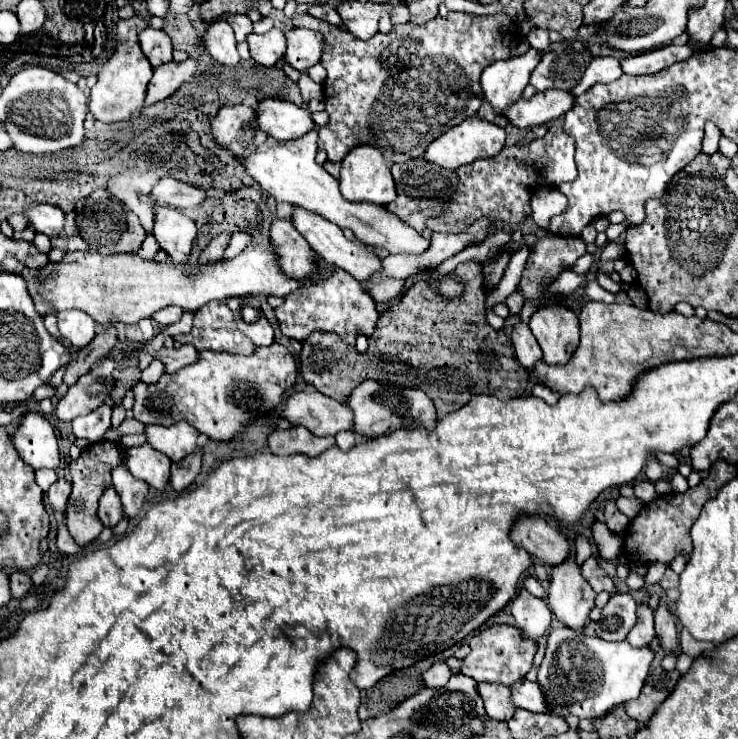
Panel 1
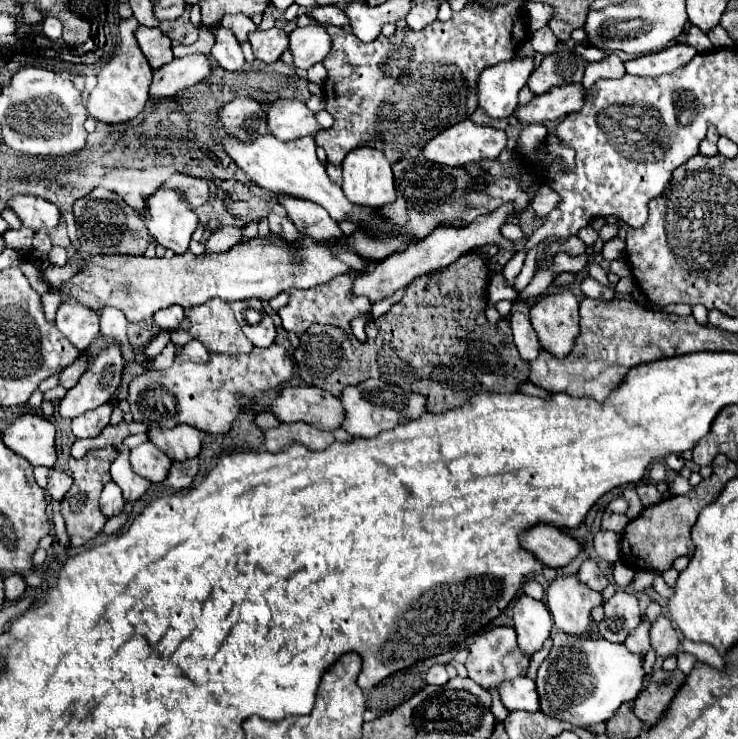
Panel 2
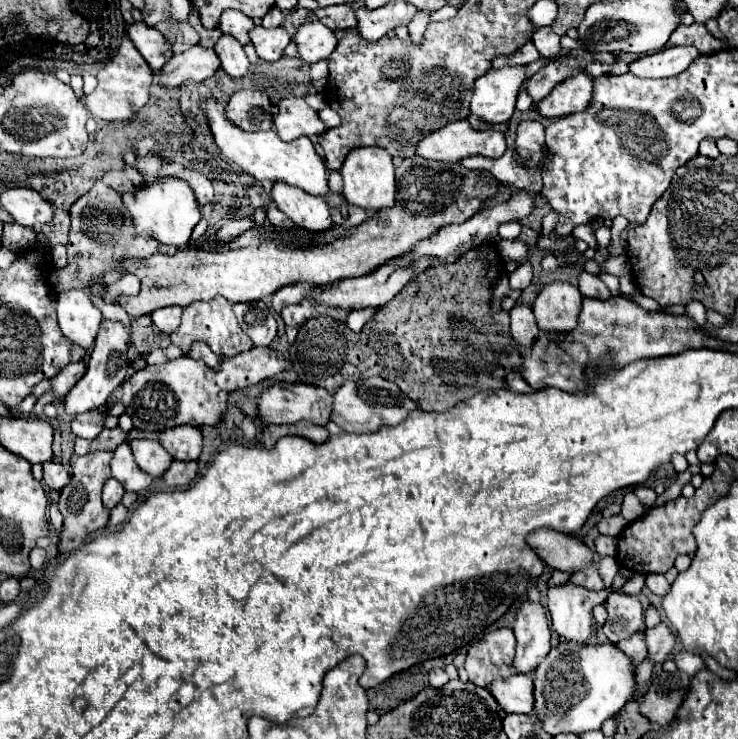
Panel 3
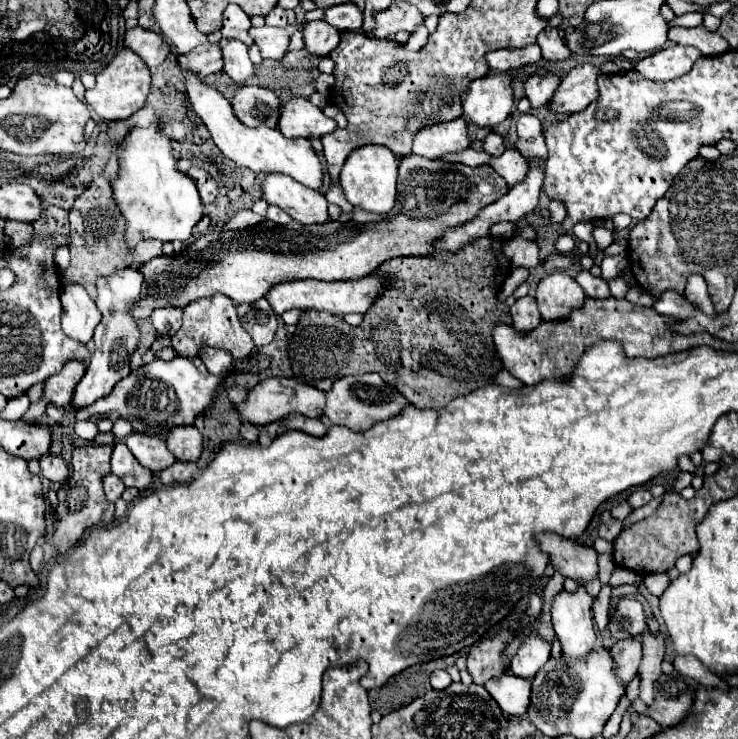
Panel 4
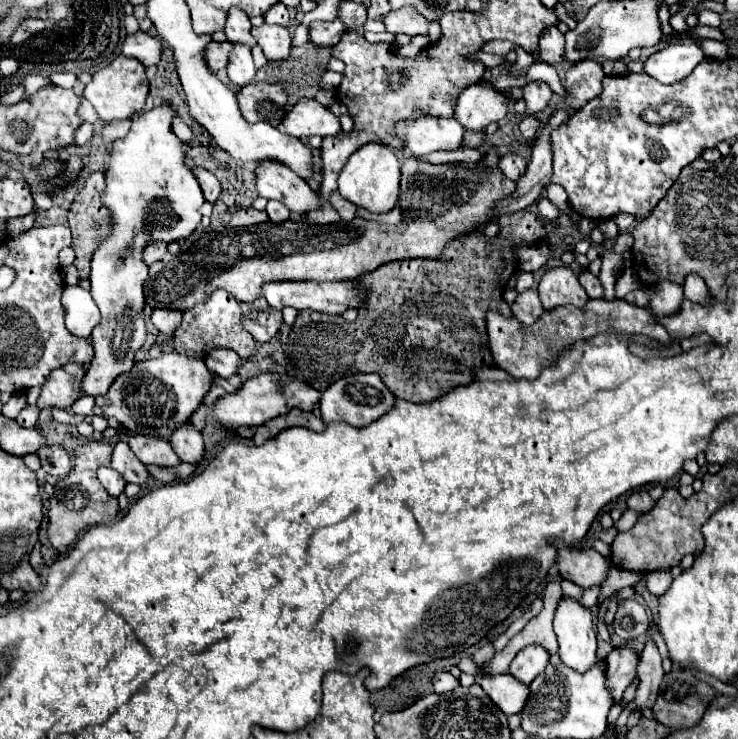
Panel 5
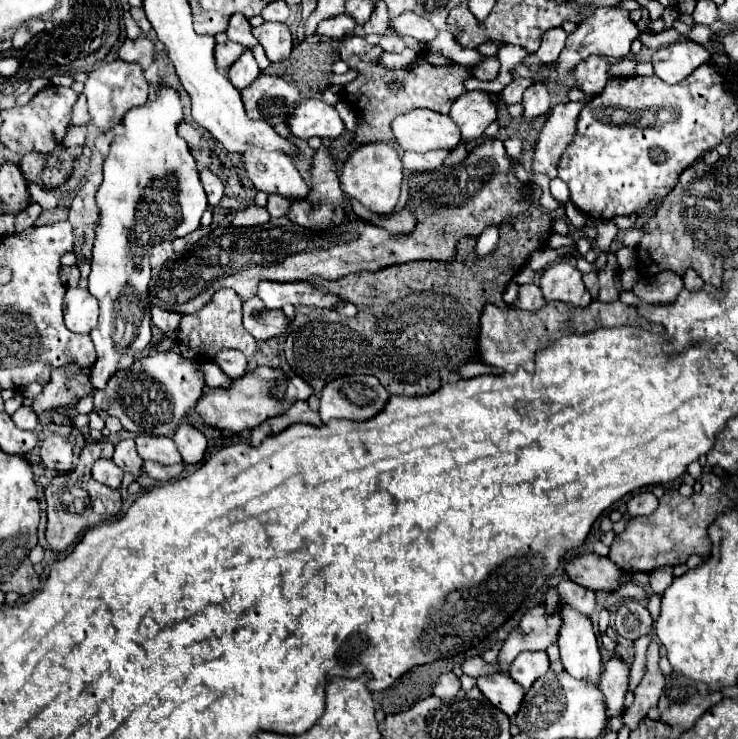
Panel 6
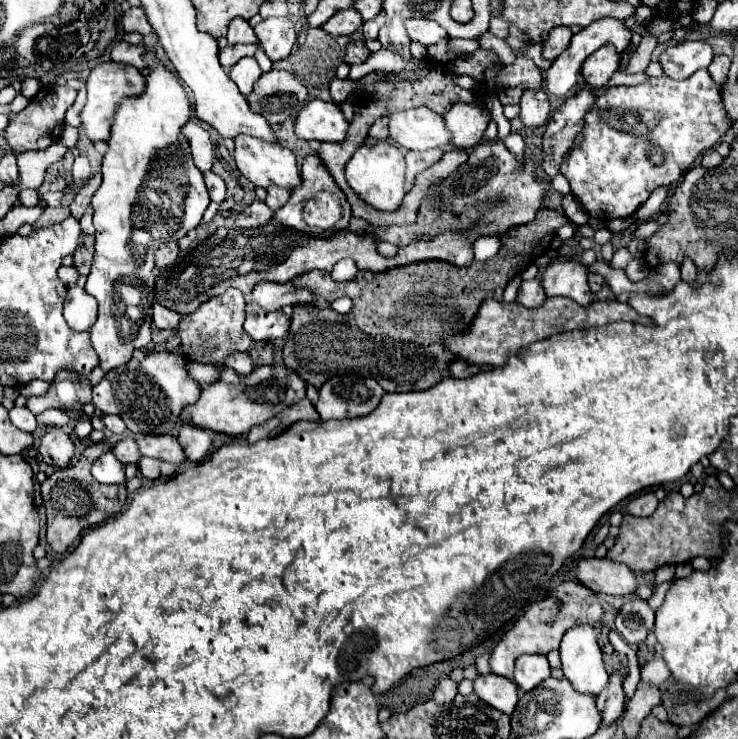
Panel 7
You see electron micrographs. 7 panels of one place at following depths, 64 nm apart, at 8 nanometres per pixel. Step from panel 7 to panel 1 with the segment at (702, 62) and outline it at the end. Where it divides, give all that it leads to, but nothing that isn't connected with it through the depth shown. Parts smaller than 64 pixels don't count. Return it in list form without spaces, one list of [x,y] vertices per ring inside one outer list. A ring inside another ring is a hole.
[[[668,44],[650,52],[642,52],[636,56],[626,56],[620,60],[620,66],[624,70],[624,74],[632,74],[632,76],[640,76],[640,74],[656,74],[668,66],[672,66],[672,62],[680,62],[690,58],[692,48],[690,46],[678,46],[678,44]]]

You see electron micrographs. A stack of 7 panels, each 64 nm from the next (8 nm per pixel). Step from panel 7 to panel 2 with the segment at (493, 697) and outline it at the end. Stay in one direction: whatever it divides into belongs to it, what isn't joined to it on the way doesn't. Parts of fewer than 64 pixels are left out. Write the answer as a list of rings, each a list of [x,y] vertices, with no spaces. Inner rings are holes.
[[[520,676],[512,682],[504,682],[498,686],[500,698],[510,710],[526,710],[526,712],[538,712],[540,710],[540,698],[536,694],[534,680]]]

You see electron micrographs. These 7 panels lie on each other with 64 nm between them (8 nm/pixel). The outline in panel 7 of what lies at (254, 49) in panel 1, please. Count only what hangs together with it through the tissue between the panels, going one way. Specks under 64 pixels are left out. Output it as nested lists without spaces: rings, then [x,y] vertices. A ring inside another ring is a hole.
[[[268,18],[268,20],[262,20],[254,28],[254,32],[256,32],[262,48],[266,50],[266,56],[272,62],[288,58],[292,46],[296,44],[296,38],[298,38],[296,24],[290,18]]]

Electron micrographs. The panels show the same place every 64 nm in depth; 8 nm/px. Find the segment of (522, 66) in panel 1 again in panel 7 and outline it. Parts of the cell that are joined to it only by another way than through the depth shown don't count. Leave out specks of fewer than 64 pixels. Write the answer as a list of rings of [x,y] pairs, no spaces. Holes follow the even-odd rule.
[[[476,96],[474,104],[456,102],[444,114],[444,120],[446,120],[448,130],[452,132],[452,146],[468,150],[482,140],[484,130],[490,122],[490,110],[484,98]]]

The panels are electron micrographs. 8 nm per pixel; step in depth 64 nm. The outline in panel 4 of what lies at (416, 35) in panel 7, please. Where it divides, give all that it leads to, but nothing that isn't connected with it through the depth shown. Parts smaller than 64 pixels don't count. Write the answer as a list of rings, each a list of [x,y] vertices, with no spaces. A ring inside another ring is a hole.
[[[394,2],[394,4],[390,4],[388,10],[374,14],[374,22],[376,22],[376,26],[366,34],[374,36],[374,38],[388,38],[388,36],[396,34],[398,30],[414,32],[414,28],[424,22],[424,16],[420,14],[420,10],[416,10],[416,6],[408,6],[404,2],[400,2],[400,4]]]

